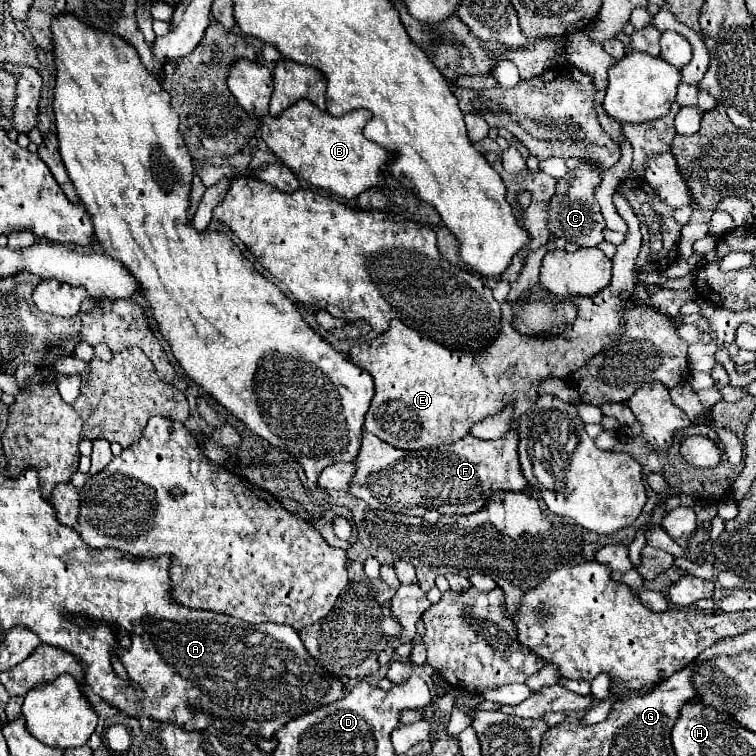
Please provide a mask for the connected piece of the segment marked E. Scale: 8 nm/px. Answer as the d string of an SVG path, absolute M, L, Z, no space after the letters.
M615 191L615 207L617 213L627 221L629 233L625 243L616 247L616 253L612 259L611 285L597 293L595 297L577 297L571 299L577 305L579 317L575 323L567 325L567 329L557 335L557 337L529 337L521 335L511 327L513 319L513 305L515 303L503 303L503 313L501 313L501 331L491 341L481 353L469 353L469 351L459 351L459 349L449 349L441 343L431 341L429 337L413 331L411 327L403 325L401 321L393 319L389 331L377 335L371 341L365 341L361 345L355 345L349 353L351 361L371 373L375 381L375 397L371 401L371 407L365 417L365 431L377 435L385 443L397 447L397 449L407 449L407 451L419 451L427 447L439 447L445 443L459 441L469 433L469 427L501 413L509 403L513 403L513 415L511 423L517 423L519 417L523 417L529 407L535 405L539 393L537 387L545 377L567 377L571 371L577 371L589 357L599 353L605 345L615 341L623 333L621 319L623 315L617 311L621 309L621 295L633 291L633 281L635 281L635 259L639 255L641 247L641 233L639 233L639 219L633 213L631 205L625 201L621 191Z

